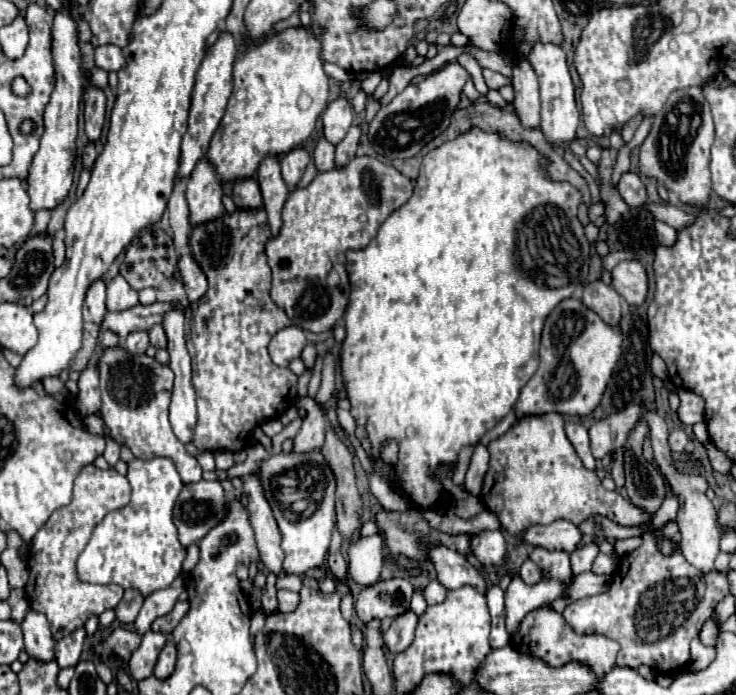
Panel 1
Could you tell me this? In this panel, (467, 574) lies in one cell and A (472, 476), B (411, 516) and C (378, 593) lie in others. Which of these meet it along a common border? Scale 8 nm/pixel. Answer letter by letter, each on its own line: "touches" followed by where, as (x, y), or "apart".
A: apart
B: touches (447, 547)
C: apart

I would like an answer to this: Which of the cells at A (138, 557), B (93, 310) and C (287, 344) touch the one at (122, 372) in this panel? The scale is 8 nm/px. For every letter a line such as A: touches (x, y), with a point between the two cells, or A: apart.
A: touches (175, 469)
B: apart
C: apart

